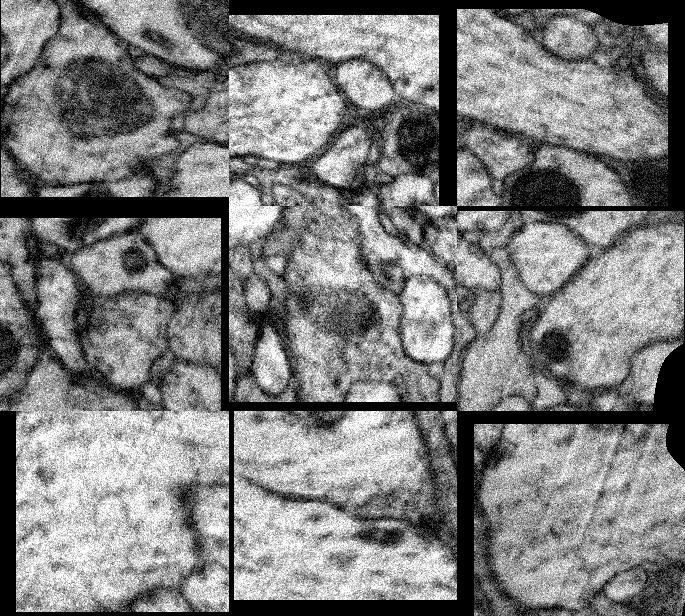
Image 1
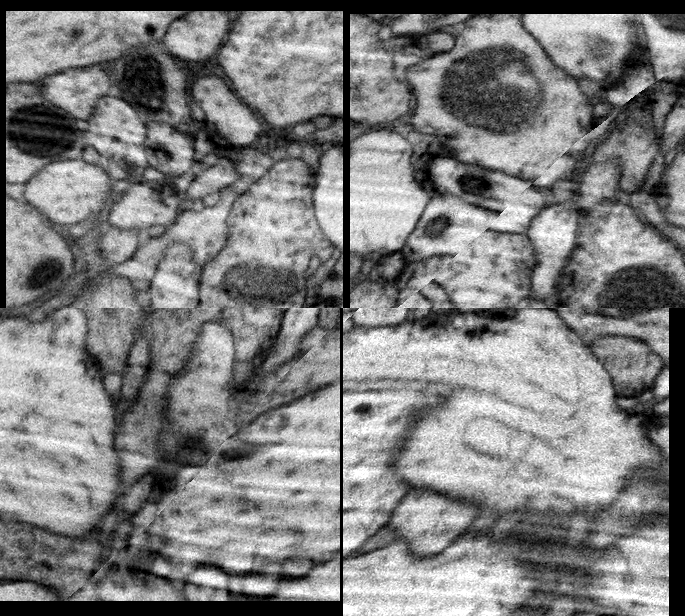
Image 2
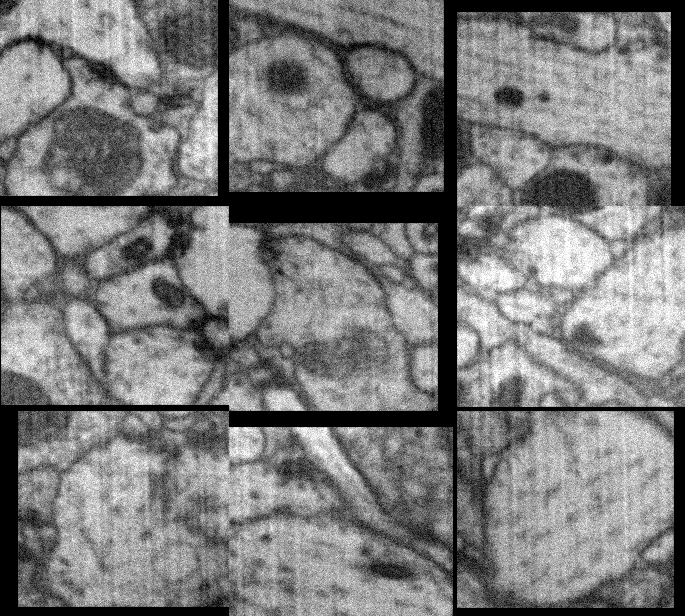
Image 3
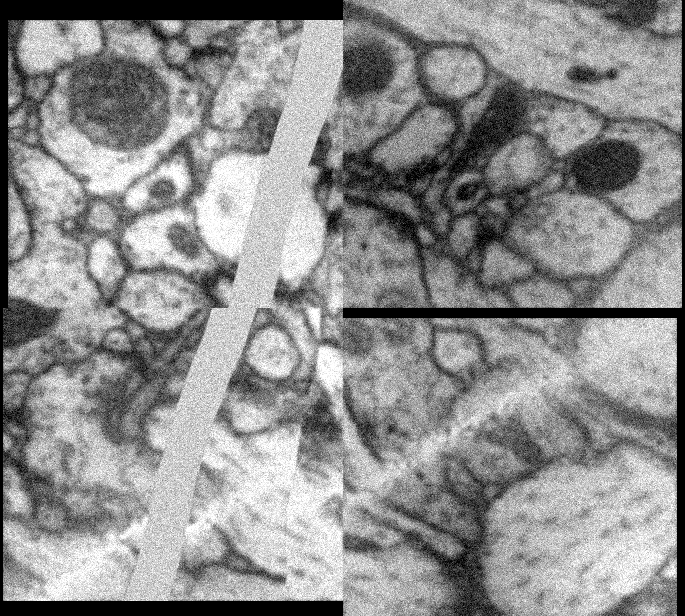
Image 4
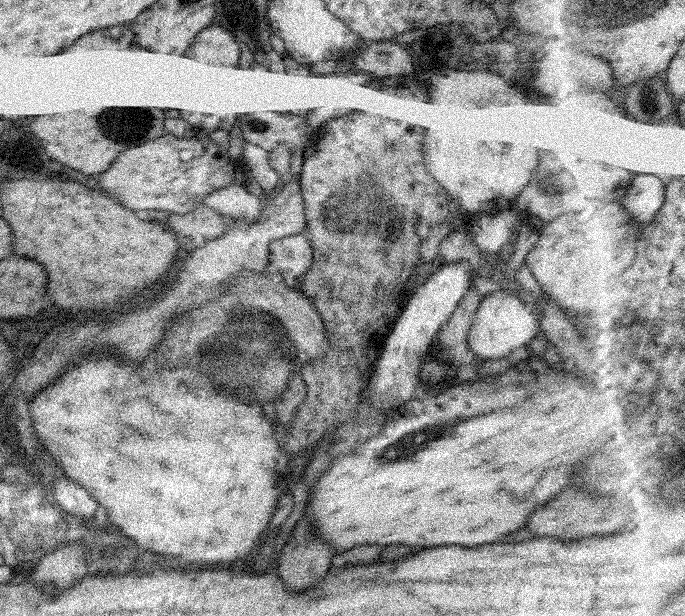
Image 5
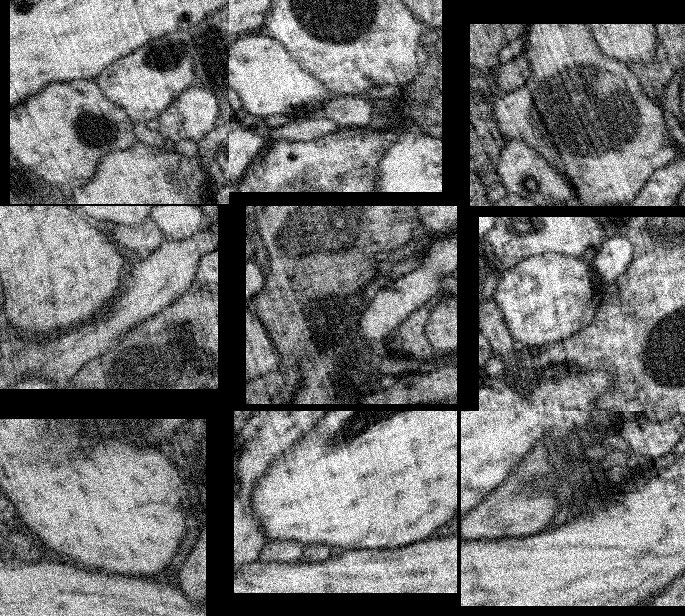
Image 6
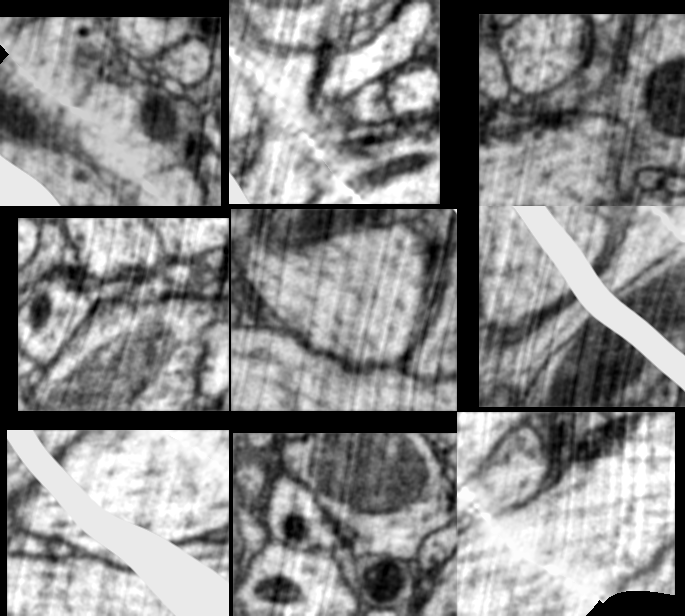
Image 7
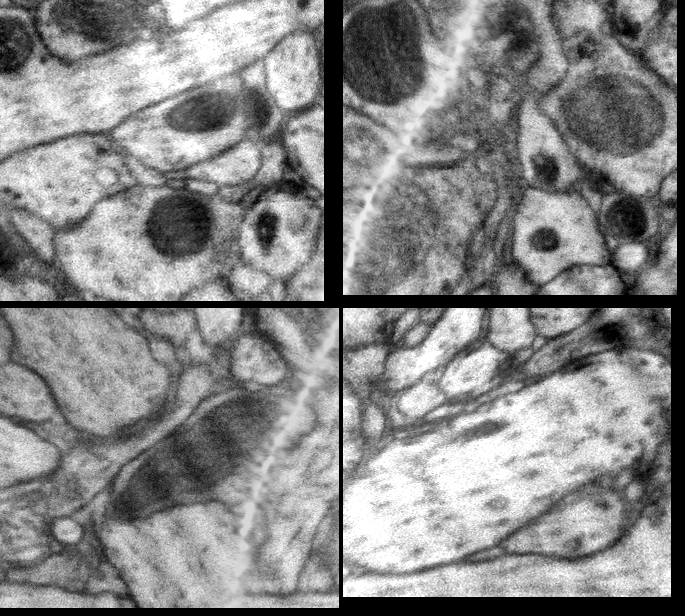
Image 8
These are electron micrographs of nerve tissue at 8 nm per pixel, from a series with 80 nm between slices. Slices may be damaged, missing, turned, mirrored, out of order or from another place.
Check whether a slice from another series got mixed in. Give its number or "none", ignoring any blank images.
none

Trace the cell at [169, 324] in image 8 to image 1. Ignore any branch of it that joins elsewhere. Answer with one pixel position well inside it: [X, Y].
[482, 314]

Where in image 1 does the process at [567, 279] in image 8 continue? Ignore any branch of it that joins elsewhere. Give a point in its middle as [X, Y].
[118, 337]

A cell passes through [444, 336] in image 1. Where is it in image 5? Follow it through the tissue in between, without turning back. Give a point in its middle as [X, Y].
[295, 255]

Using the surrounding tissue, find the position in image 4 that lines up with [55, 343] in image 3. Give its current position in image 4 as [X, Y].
[77, 279]

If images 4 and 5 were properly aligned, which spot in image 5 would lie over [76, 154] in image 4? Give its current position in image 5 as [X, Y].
[668, 31]

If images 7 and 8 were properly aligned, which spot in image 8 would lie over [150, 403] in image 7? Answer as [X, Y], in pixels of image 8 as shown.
[419, 283]

